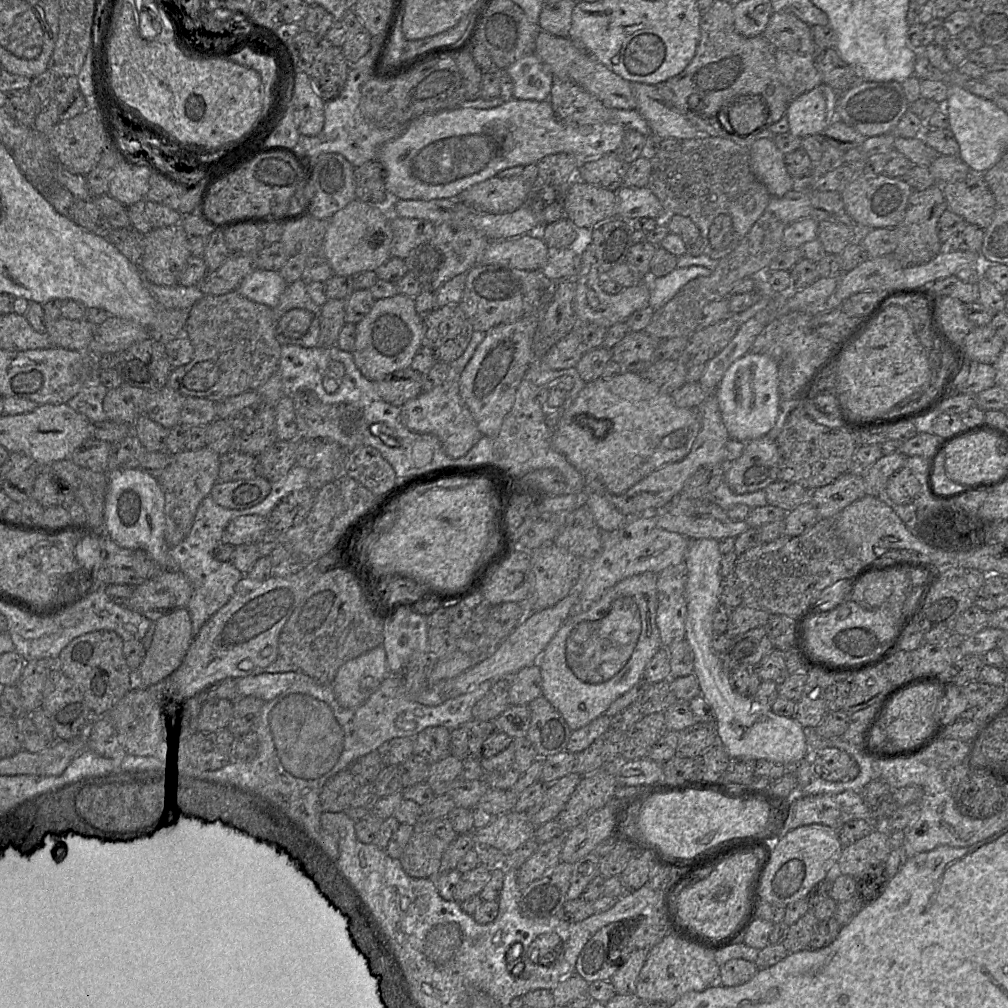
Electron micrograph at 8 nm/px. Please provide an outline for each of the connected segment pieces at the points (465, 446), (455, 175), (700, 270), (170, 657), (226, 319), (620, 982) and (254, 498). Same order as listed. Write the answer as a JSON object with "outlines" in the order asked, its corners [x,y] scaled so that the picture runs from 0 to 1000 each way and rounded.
{"outlines":[[[[447,376],[427,388],[420,388],[414,394],[398,403],[399,420],[408,428],[433,432],[441,449],[447,454],[456,454],[478,434],[472,418],[459,399],[454,376]]],[[[507,97],[498,104],[486,108],[442,107],[421,112],[409,118],[399,133],[380,143],[374,159],[381,166],[382,188],[387,195],[422,199],[447,197],[467,185],[491,176],[500,168],[533,163],[543,154],[565,152],[577,160],[608,152],[620,130],[621,128],[611,121],[576,126],[561,124],[551,116],[545,99]]],[[[697,264],[671,265],[660,274],[645,276],[646,293],[644,304],[649,308],[656,306],[684,279],[694,274],[703,274],[705,270],[704,267]]],[[[186,603],[175,604],[154,616],[154,628],[138,663],[132,667],[132,682],[148,683],[170,670],[181,658],[191,636],[191,624]]],[[[235,289],[203,293],[187,308],[183,332],[192,343],[188,360],[171,367],[165,383],[184,394],[212,399],[253,388],[275,368],[280,342],[273,334],[270,306]]],[[[644,941],[626,942],[618,956],[615,957],[605,970],[611,985],[630,987],[631,974],[634,964],[640,955]]],[[[262,473],[228,478],[216,478],[208,493],[224,505],[246,505],[259,499],[268,489],[270,479]]]]}

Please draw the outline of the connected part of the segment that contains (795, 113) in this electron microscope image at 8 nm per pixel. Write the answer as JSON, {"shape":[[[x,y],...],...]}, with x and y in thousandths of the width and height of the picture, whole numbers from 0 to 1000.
{"shape":[[[814,82],[782,104],[783,131],[793,137],[813,134],[829,118],[833,92]]]}

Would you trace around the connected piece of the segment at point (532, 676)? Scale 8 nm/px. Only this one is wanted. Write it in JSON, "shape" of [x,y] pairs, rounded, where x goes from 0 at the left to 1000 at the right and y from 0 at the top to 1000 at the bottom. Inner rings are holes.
{"shape":[[[527,659],[507,671],[506,699],[525,699],[538,689],[537,666],[534,659]]]}

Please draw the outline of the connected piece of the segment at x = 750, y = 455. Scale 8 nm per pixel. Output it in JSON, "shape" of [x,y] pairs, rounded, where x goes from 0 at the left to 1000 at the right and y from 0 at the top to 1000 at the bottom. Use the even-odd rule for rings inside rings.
{"shape":[[[757,433],[740,438],[733,454],[719,462],[718,478],[729,490],[758,486],[772,476],[770,436]]]}

